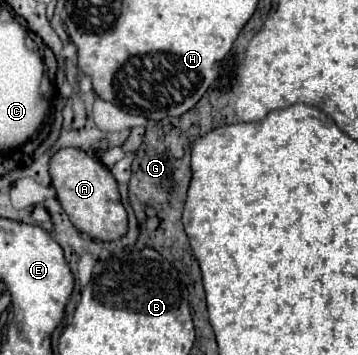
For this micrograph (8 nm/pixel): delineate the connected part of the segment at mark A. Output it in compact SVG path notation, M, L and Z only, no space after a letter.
M59 149L49 161L51 185L71 223L97 241L115 241L127 233L127 211L121 203L117 181L111 171L81 149Z

